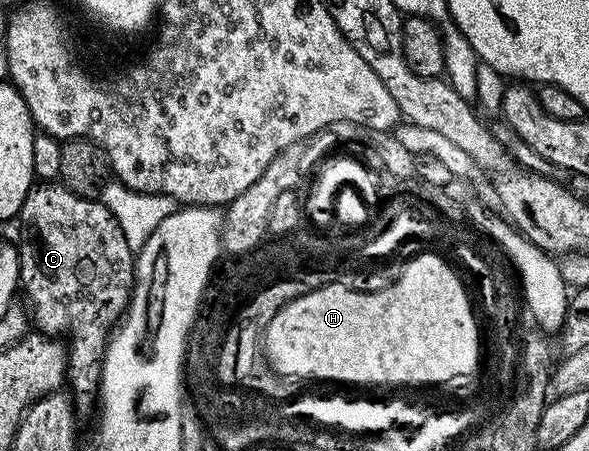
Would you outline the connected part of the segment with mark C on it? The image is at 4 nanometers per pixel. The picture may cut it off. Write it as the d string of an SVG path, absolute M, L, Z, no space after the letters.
M57 180L38 181L34 185L23 200L20 222L20 289L29 297L32 325L50 336L66 334L69 337L65 376L67 386L70 386L71 401L78 411L89 410L92 406L94 409L101 388L101 361L105 359L105 345L123 317L119 312L119 304L123 304L124 309L128 308L129 298L133 294L135 252L127 244L127 236L123 236L119 220L115 220L113 213L102 202L79 196Z

